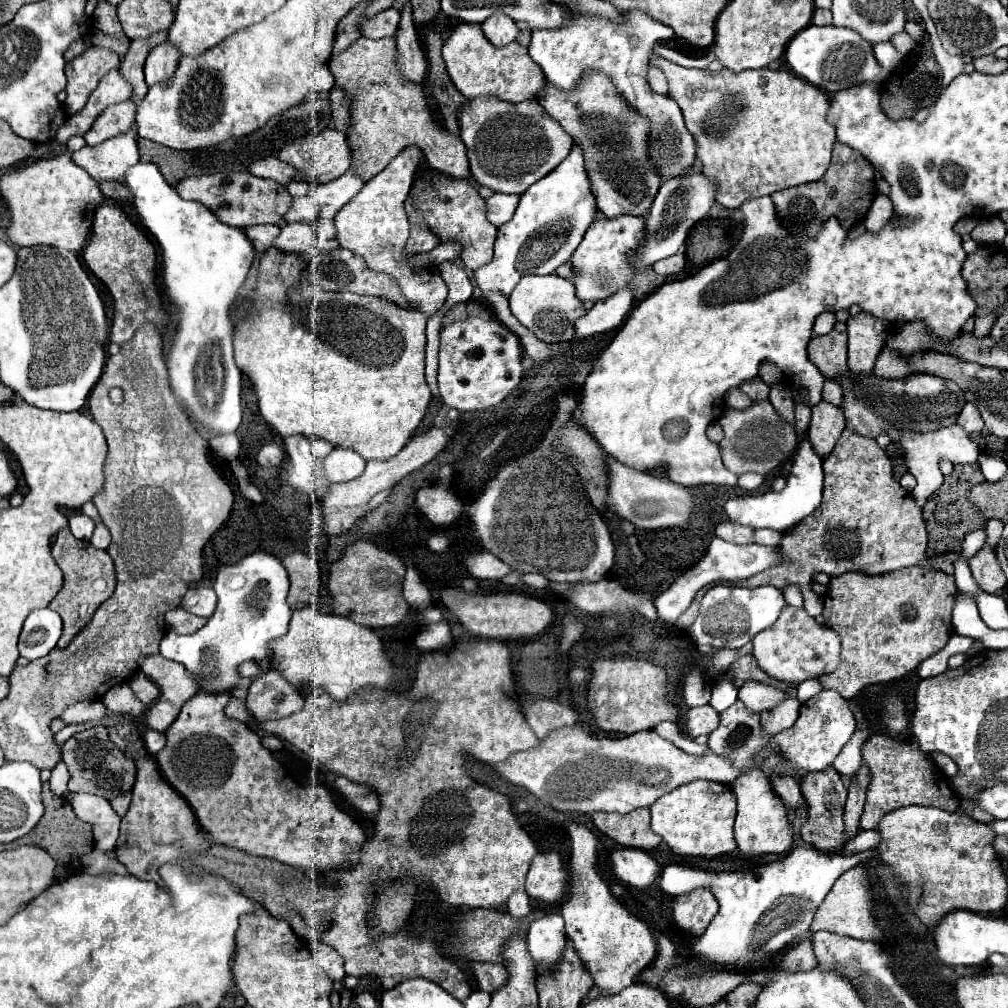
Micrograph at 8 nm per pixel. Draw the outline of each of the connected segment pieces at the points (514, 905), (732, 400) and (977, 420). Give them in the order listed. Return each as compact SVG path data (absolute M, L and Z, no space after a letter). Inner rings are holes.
M519 890L519 892L513 892L511 898L507 900L507 912L511 916L517 916L517 918L523 918L523 916L529 916L531 914L531 904L529 904L529 896L525 890Z
M739 388L729 390L727 396L725 396L725 402L727 402L731 408L737 408L737 410L745 410L747 406L753 404L753 400L751 400L745 392L741 392Z
M967 402L957 418L957 424L967 432L967 434L981 434L985 430L985 424L983 424L983 418L979 414L979 410Z

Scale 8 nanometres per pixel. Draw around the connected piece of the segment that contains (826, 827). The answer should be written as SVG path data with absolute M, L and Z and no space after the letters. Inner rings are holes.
M827 768L823 772L807 772L801 778L801 790L807 800L807 822L801 830L801 836L805 842L813 844L821 852L839 852L843 844L847 842L847 836L843 832L843 810L847 800L847 788L843 786L843 780L835 768Z

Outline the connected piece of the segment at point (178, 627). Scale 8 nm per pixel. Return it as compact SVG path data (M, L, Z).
M175 608L175 610L167 612L165 622L177 634L191 634L191 632L197 632L199 628L203 628L203 624L207 624L205 618L199 618L195 614L189 614L183 608Z

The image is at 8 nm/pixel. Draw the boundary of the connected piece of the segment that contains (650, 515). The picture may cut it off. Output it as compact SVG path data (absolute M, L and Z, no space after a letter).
M613 456L605 458L609 470L609 506L621 518L629 520L641 530L659 530L659 528L673 528L687 524L693 512L693 496L687 488L667 480L657 478L647 472L639 472L615 460Z

